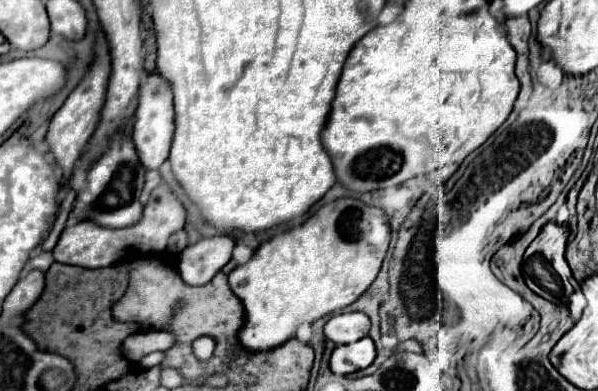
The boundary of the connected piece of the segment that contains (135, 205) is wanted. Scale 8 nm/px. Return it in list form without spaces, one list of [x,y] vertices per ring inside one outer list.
[[[113,137],[109,151],[105,157],[101,157],[87,175],[87,185],[77,193],[77,203],[69,215],[69,225],[79,221],[93,221],[103,227],[121,229],[121,227],[133,227],[143,217],[143,205],[139,201],[145,169],[141,167],[135,145],[127,137]]]

